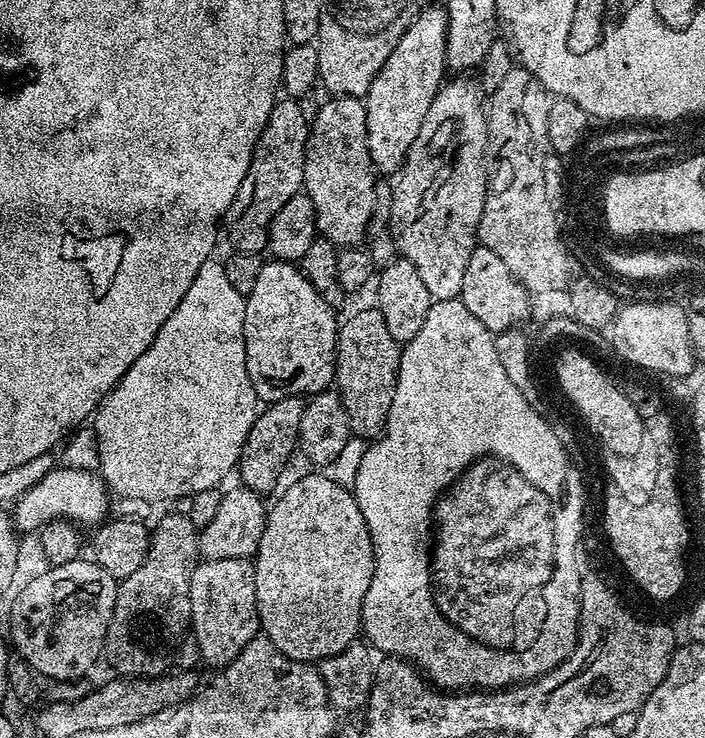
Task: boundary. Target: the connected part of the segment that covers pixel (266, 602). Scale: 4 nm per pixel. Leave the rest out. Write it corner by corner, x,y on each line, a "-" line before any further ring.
331,475
304,476
270,504
254,563
260,626
282,654
292,660
319,662
346,650
361,635
360,611
376,565
374,546
355,495

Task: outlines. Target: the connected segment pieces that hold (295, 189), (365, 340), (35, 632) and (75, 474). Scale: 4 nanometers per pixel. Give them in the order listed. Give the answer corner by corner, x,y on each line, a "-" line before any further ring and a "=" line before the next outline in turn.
277,99
256,143
250,170
246,170
246,178
242,178
242,186
238,186
238,194
234,194
228,211
224,213
222,228
225,233
228,231
228,240
233,244
231,247
235,251
263,253
268,247
270,222
274,222
274,214
278,214
278,210
282,210
282,206
286,206
290,198
301,195
304,186
304,147
308,145
309,127
310,121
303,117
303,110
295,99
=
375,306
354,313
345,324
343,321
339,325
334,388
340,393
342,406
346,406
346,418
350,418
353,437
372,442
384,435
390,406
394,406
401,351
401,345
396,343
390,330
386,330
386,321
=
90,558
63,563
46,571
15,596
8,630
13,649
32,670
54,680
84,675
101,655
114,614
117,581
=
57,466
42,478
42,482
38,482
38,486
26,490
26,494
16,501
16,524
21,533
37,531
52,520
71,520
77,526
96,526
109,515
108,496
108,485
96,472

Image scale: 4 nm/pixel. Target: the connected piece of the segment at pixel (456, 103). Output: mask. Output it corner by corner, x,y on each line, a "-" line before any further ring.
452,79
440,85
434,102
430,102
430,110
426,110
426,118
422,118
422,126
418,129
418,138
414,138
414,146
410,146
410,150
404,159
404,165
401,166
398,175
395,177
392,184
392,201
390,202
390,218
388,219
392,238
396,243
397,253
403,259
408,260
410,266
414,266
414,270
418,270
418,275
422,278
422,283
425,284
426,290
430,290
433,301
454,300
459,297
462,290
462,278
466,275
466,262
470,262
470,254
478,247
478,226
480,225
482,210
486,202
486,194
488,193
488,169
486,167
486,157
488,154
486,150
488,118
486,115
486,96
475,79

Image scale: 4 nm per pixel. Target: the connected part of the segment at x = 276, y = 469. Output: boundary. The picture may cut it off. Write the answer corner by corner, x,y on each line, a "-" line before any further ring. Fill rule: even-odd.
291,396
281,400
273,400
268,408
257,415
254,426
250,426
250,434
246,434
246,442
240,451
238,465
239,483
245,488
261,494
267,494
280,480
280,471
284,463
297,451
300,443
300,427
302,426
302,410
306,403
303,396

